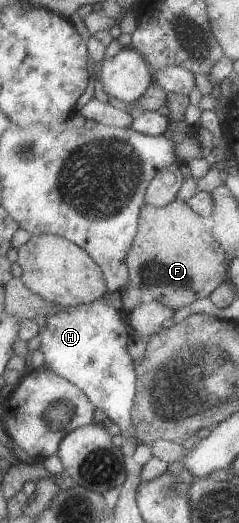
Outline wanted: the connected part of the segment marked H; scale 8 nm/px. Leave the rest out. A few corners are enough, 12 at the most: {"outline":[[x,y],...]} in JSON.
{"outline":[[98,298],[45,317],[41,364],[139,445],[124,310]]}

